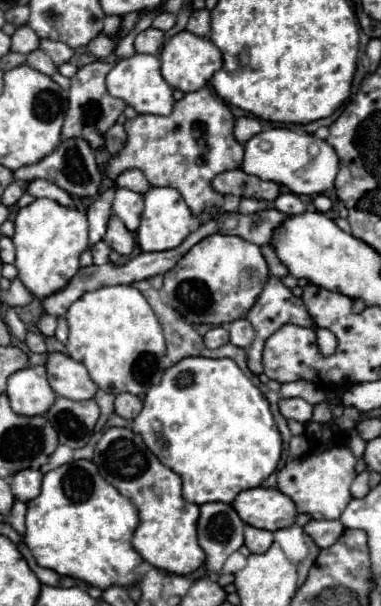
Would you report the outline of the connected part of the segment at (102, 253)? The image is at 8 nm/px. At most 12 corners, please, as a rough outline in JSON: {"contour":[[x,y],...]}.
{"contour":[[101,240],[93,246],[93,262],[107,264],[111,248]]}

